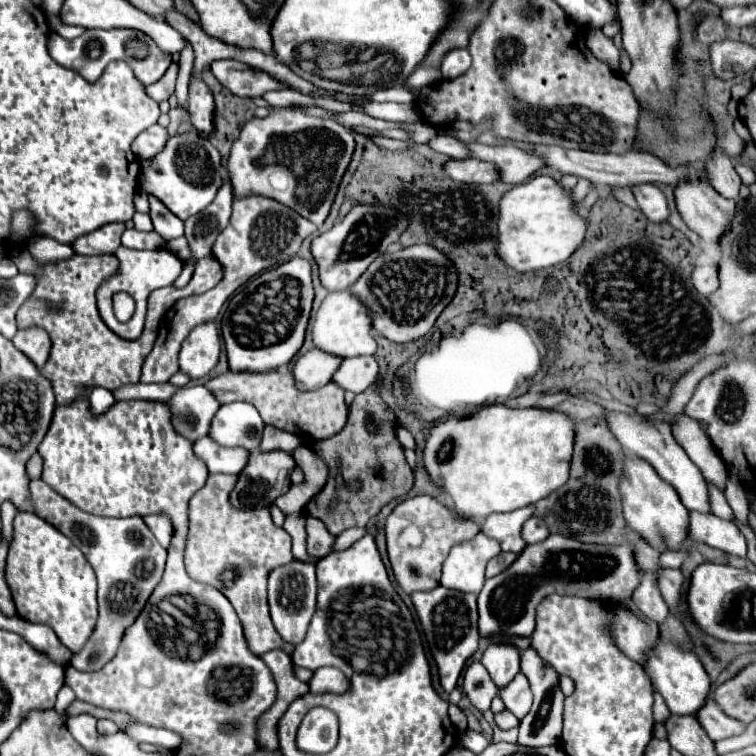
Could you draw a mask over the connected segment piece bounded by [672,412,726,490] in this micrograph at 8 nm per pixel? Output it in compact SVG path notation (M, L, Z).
M680 412L672 420L672 424L674 424L672 432L674 432L676 442L686 450L690 460L700 468L704 478L708 478L710 482L714 482L718 488L724 490L726 470L724 470L724 464L718 458L718 454L712 450L708 436L684 412Z

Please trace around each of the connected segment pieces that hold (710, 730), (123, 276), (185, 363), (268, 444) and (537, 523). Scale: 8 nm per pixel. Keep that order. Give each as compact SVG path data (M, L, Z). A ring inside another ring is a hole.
M708 694L706 698L706 704L696 712L696 718L698 722L702 724L702 728L706 730L706 734L716 742L716 740L724 740L724 738L730 738L730 736L740 736L744 730L746 730L746 724L734 720L734 718L728 718L720 708L718 704L714 702L712 694Z
M120 246L116 250L116 256L120 260L120 270L100 286L98 290L98 310L100 310L100 316L102 320L106 322L106 326L116 332L120 338L140 338L142 334L142 328L144 328L144 316L146 316L146 300L148 300L148 294L156 288L162 288L162 286L170 286L174 284L174 280L180 276L182 272L182 260L176 258L170 250L130 250L130 248L124 248ZM114 292L128 292L134 302L136 302L136 312L134 316L128 320L128 322L118 322L116 316L114 316L114 310L112 310L112 294Z
M214 322L196 326L180 348L180 372L188 374L192 380L206 376L218 362L220 356L220 336Z
M266 426L264 438L262 438L262 452L272 452L272 450L284 450L288 454L294 454L294 450L302 446L302 438L284 430L278 430L274 426Z
M530 518L524 522L524 528L522 528L522 538L526 544L536 544L536 542L542 542L544 538L548 536L548 528L546 524L540 520L540 518Z

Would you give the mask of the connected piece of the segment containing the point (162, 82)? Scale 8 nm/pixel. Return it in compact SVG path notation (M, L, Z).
M172 64L166 74L156 82L156 84L150 84L146 86L146 94L156 100L156 102L162 102L162 100L168 100L172 94L174 94L174 82L176 82L176 74L178 74L178 66Z

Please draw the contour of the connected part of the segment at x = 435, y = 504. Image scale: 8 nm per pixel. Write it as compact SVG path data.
M414 496L392 510L386 518L384 532L394 578L406 594L412 594L418 590L434 590L440 584L442 562L446 560L450 548L472 540L480 532L480 526L472 520L456 518L442 502L430 496Z

